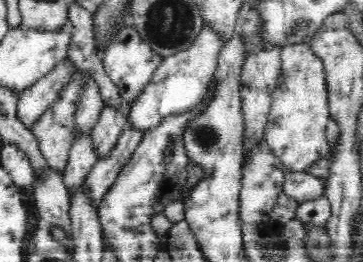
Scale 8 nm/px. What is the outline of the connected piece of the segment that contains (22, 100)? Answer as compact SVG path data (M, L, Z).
M66 57L50 71L50 74L46 74L44 78L18 95L17 116L27 128L31 128L47 107L56 100L74 68L76 68L74 62Z

